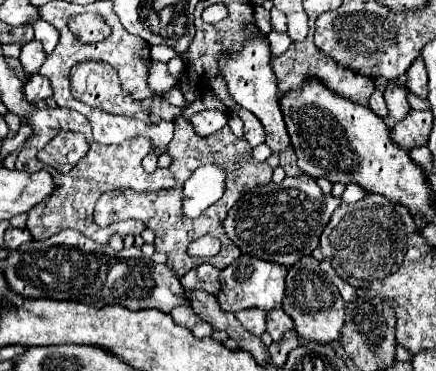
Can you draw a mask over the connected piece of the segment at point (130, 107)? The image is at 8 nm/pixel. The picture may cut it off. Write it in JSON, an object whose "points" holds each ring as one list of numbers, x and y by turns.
{"points":[[85,61,79,63,71,69,71,93,75,95,75,99,105,111,105,113,113,113,113,115,125,115,131,119,143,119,147,123,159,123,159,121,173,121,179,115,179,107,167,103,161,97,151,97,151,99,143,99,143,101,135,101,129,93,125,93,121,89,120,82,116,71,107,65,107,63,97,63,97,61]]}

